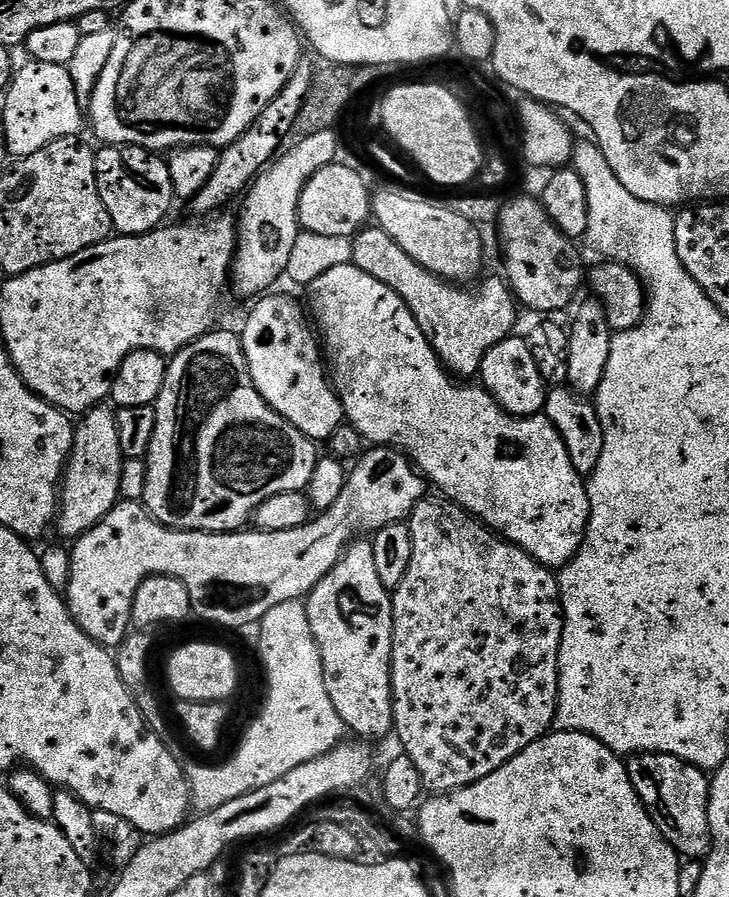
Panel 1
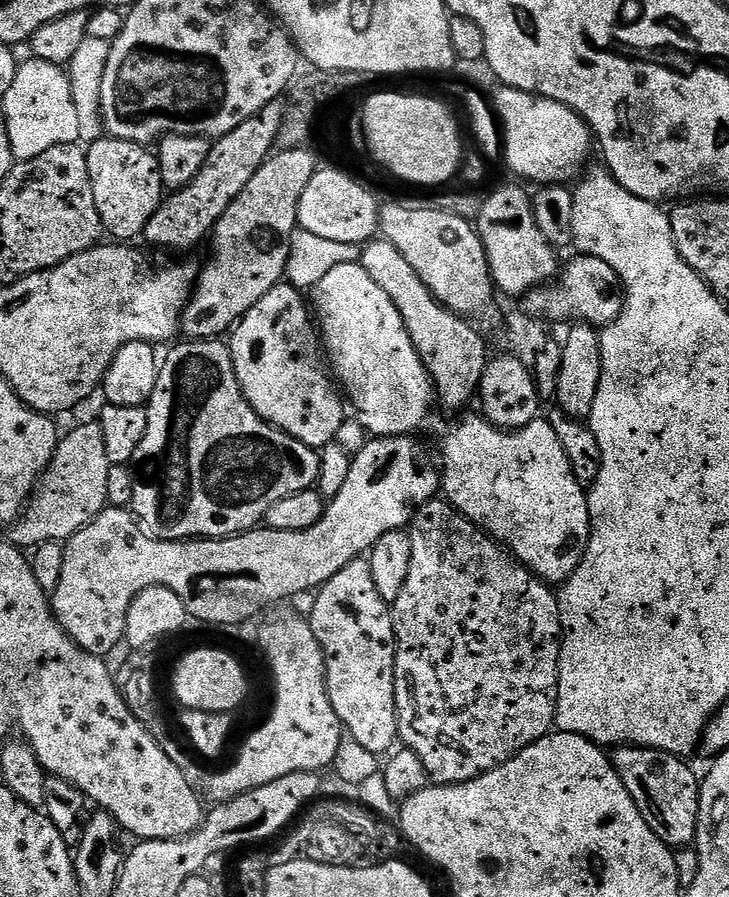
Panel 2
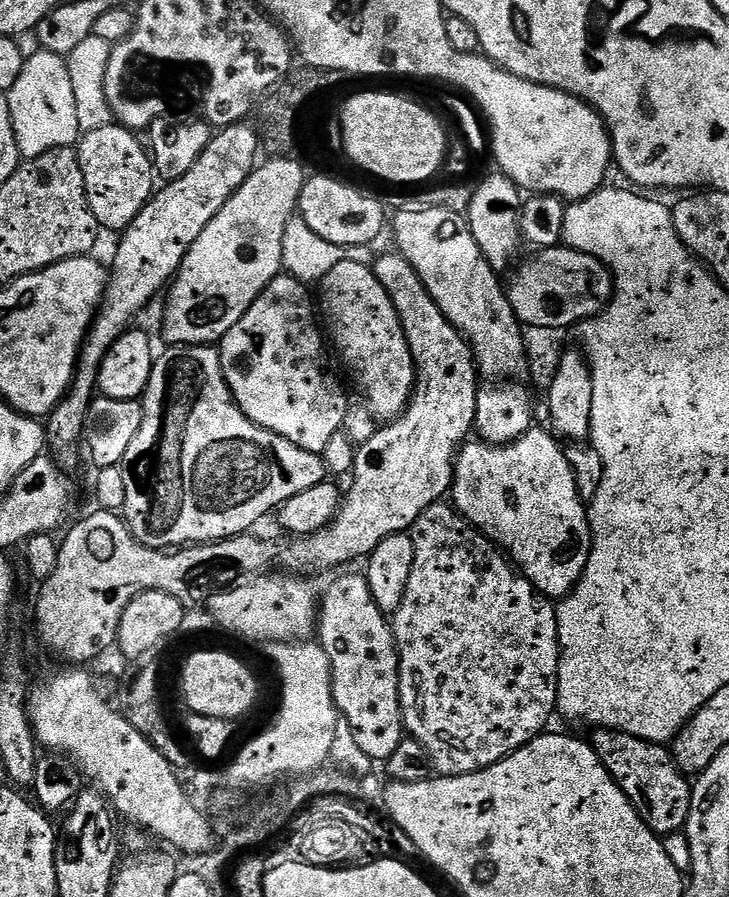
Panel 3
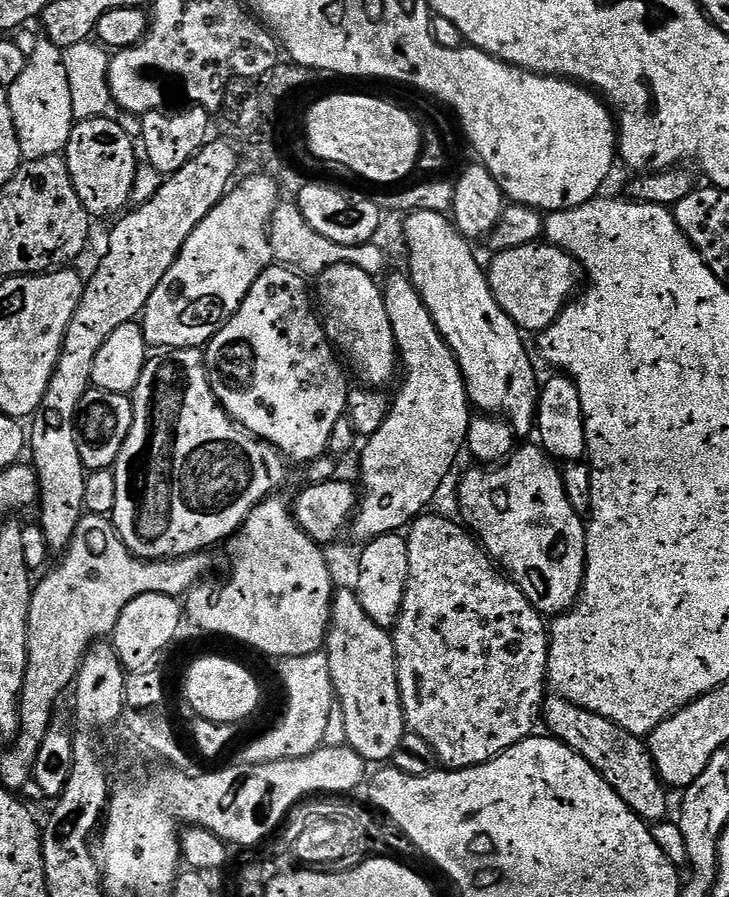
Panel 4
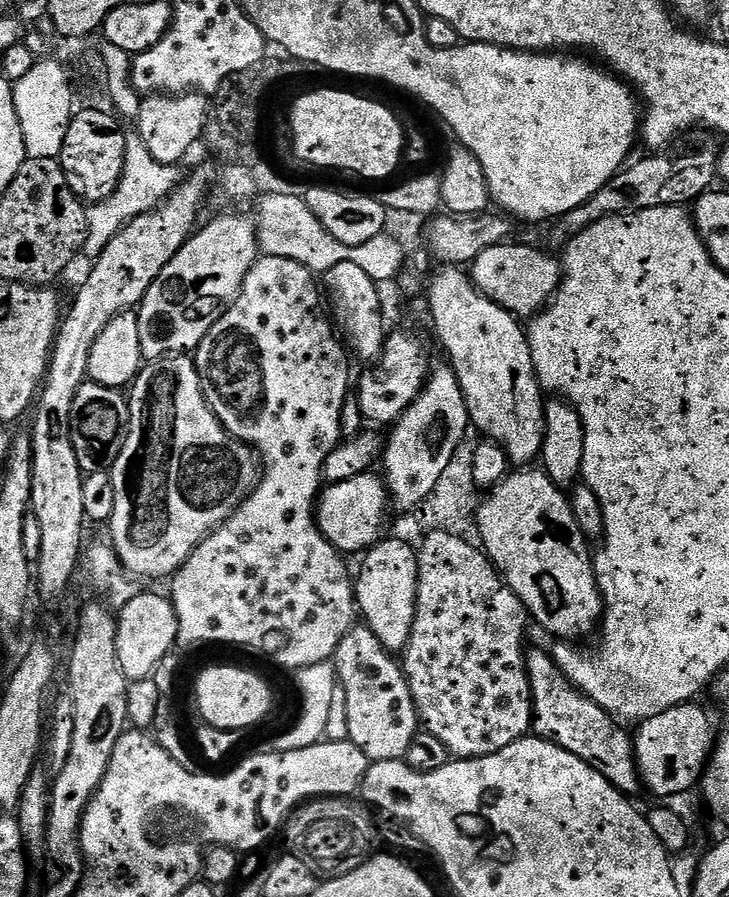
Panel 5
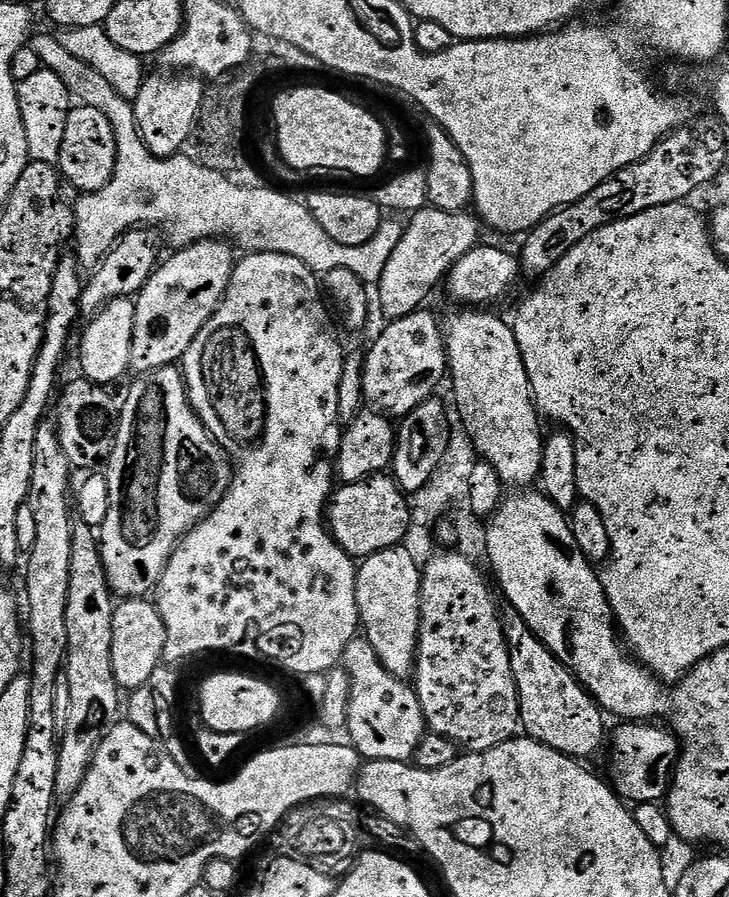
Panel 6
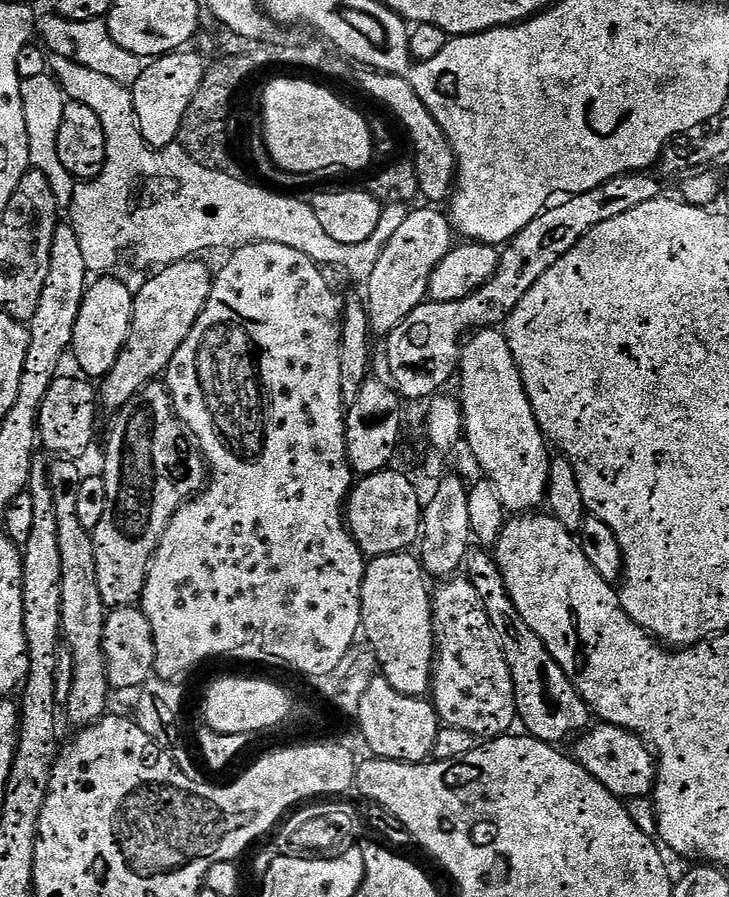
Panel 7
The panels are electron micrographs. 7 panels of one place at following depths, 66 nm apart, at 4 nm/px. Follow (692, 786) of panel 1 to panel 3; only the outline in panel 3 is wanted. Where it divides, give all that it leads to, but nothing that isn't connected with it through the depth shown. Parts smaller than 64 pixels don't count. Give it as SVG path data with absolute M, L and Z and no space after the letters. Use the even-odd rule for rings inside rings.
M597 728L591 734L591 746L602 766L606 766L608 773L616 779L616 785L636 807L636 813L644 819L648 829L661 838L681 831L690 814L692 784L676 765L671 751L663 744L652 744L625 732L614 732L611 728Z

